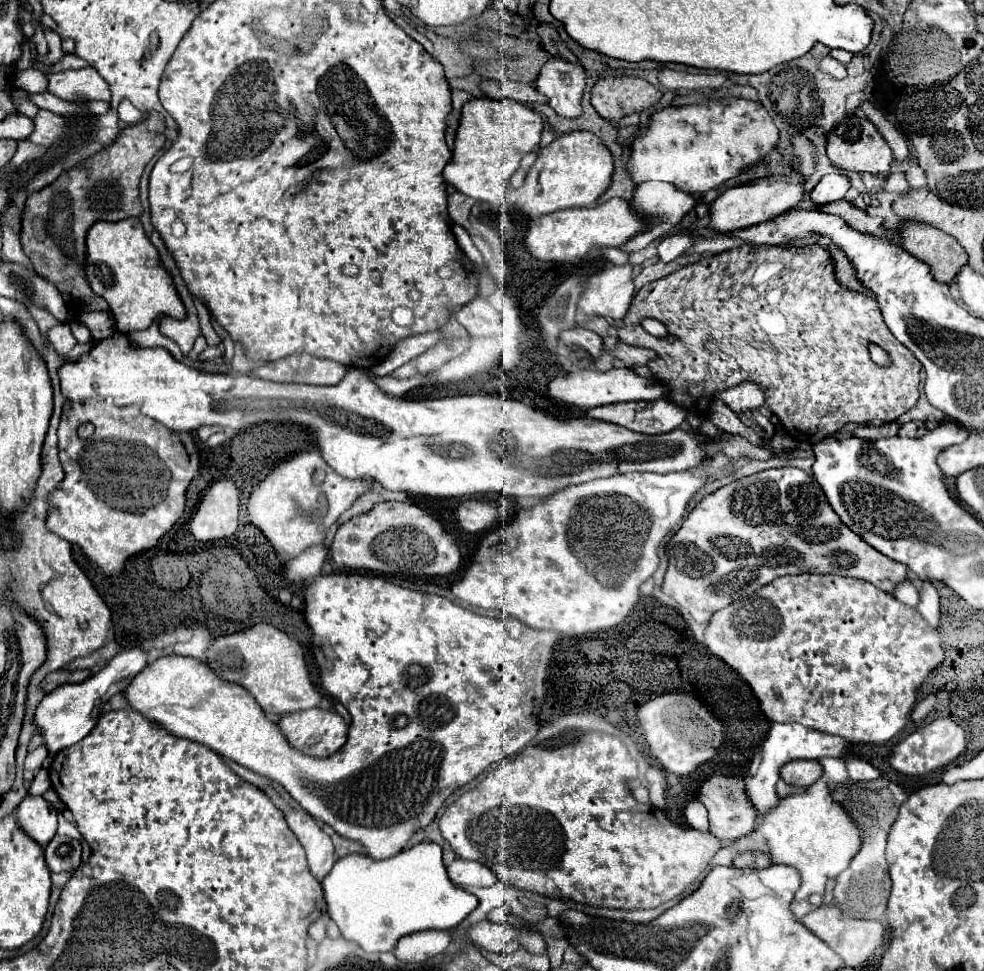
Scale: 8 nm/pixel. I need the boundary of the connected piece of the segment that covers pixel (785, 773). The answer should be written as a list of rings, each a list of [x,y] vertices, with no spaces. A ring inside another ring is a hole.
[[[792,761],[782,767],[782,779],[796,787],[808,787],[822,775],[822,765],[818,761]]]

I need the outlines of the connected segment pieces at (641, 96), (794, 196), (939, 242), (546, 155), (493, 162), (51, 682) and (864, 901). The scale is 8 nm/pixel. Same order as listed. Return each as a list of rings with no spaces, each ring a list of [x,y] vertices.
[[[604,77],[592,89],[592,105],[594,105],[594,109],[598,111],[600,117],[604,117],[608,121],[620,121],[626,115],[646,111],[654,103],[658,103],[660,97],[662,97],[660,91],[656,91],[648,81],[636,79],[636,77]]]
[[[794,159],[794,171],[790,175],[782,175],[782,177],[770,175],[746,185],[726,189],[710,207],[708,227],[714,229],[716,233],[730,233],[736,229],[758,225],[762,221],[774,219],[776,215],[782,215],[784,211],[790,211],[792,207],[796,207],[802,195],[804,195],[804,177],[798,173],[798,161]]]
[[[924,223],[902,225],[902,247],[916,259],[930,265],[932,277],[940,283],[952,283],[956,273],[968,263],[966,251],[956,239]]]
[[[572,131],[556,137],[550,145],[540,147],[538,159],[526,175],[520,189],[512,189],[508,203],[518,211],[538,217],[558,209],[592,205],[612,183],[614,163],[600,137],[588,131]]]
[[[472,99],[462,107],[462,119],[444,179],[460,193],[480,203],[504,205],[510,179],[520,167],[520,159],[538,149],[542,117],[530,107],[510,99]]]
[[[64,669],[54,671],[54,673],[46,675],[46,679],[44,679],[44,683],[42,683],[42,689],[48,693],[48,691],[52,691],[54,687],[60,687],[60,685],[64,685],[64,683],[82,681],[82,679],[88,677],[88,673],[90,673],[90,671],[68,671],[68,669],[66,669],[66,671],[64,671]]]
[[[874,779],[874,781],[846,781],[842,785],[836,785],[832,791],[832,799],[840,803],[846,813],[852,817],[852,821],[862,831],[862,847],[856,853],[856,857],[850,861],[848,869],[842,871],[836,877],[834,887],[834,901],[840,907],[840,911],[854,919],[882,919],[886,913],[886,903],[890,895],[890,875],[888,875],[888,863],[884,857],[886,851],[886,837],[892,827],[892,823],[898,817],[900,805],[906,801],[906,791],[888,779]]]

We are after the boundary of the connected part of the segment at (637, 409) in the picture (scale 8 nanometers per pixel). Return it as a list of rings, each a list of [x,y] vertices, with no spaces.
[[[668,399],[602,405],[586,411],[586,415],[598,421],[622,425],[638,433],[668,433],[680,427],[686,419],[686,411]]]

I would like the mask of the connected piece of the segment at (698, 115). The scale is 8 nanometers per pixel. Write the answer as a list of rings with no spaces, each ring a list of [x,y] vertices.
[[[720,99],[708,101],[702,105],[688,105],[688,107],[670,107],[656,115],[652,115],[646,129],[638,131],[636,141],[632,143],[628,173],[632,181],[666,181],[686,193],[704,193],[724,185],[728,179],[740,175],[748,165],[758,163],[766,153],[776,149],[778,143],[778,129],[768,115],[768,111],[754,101],[744,99]]]

